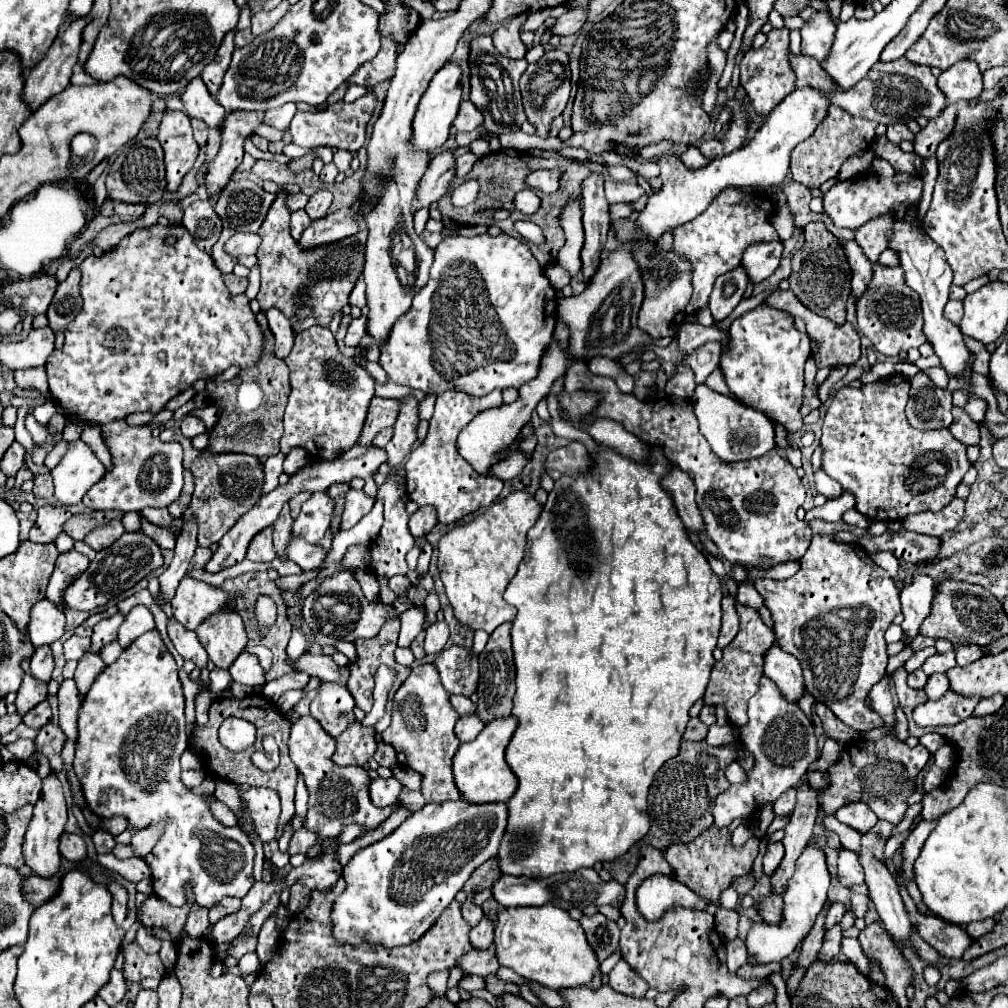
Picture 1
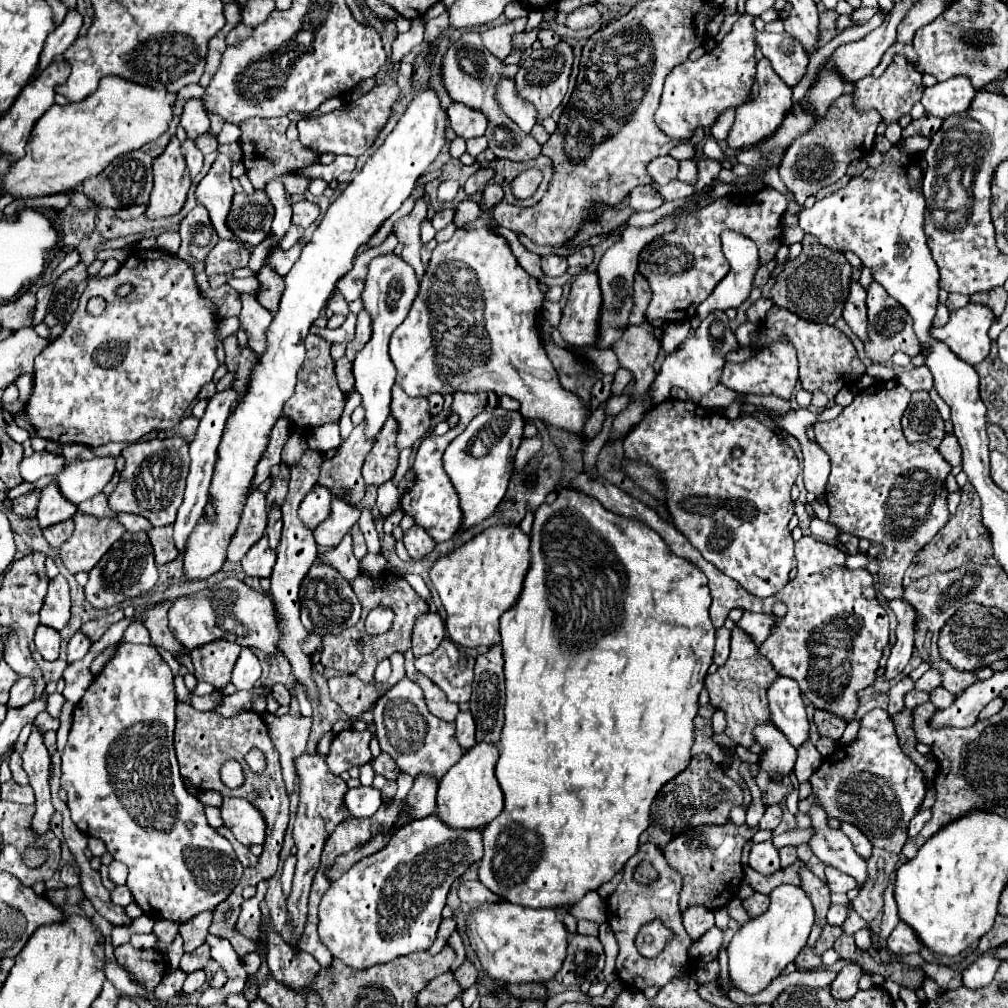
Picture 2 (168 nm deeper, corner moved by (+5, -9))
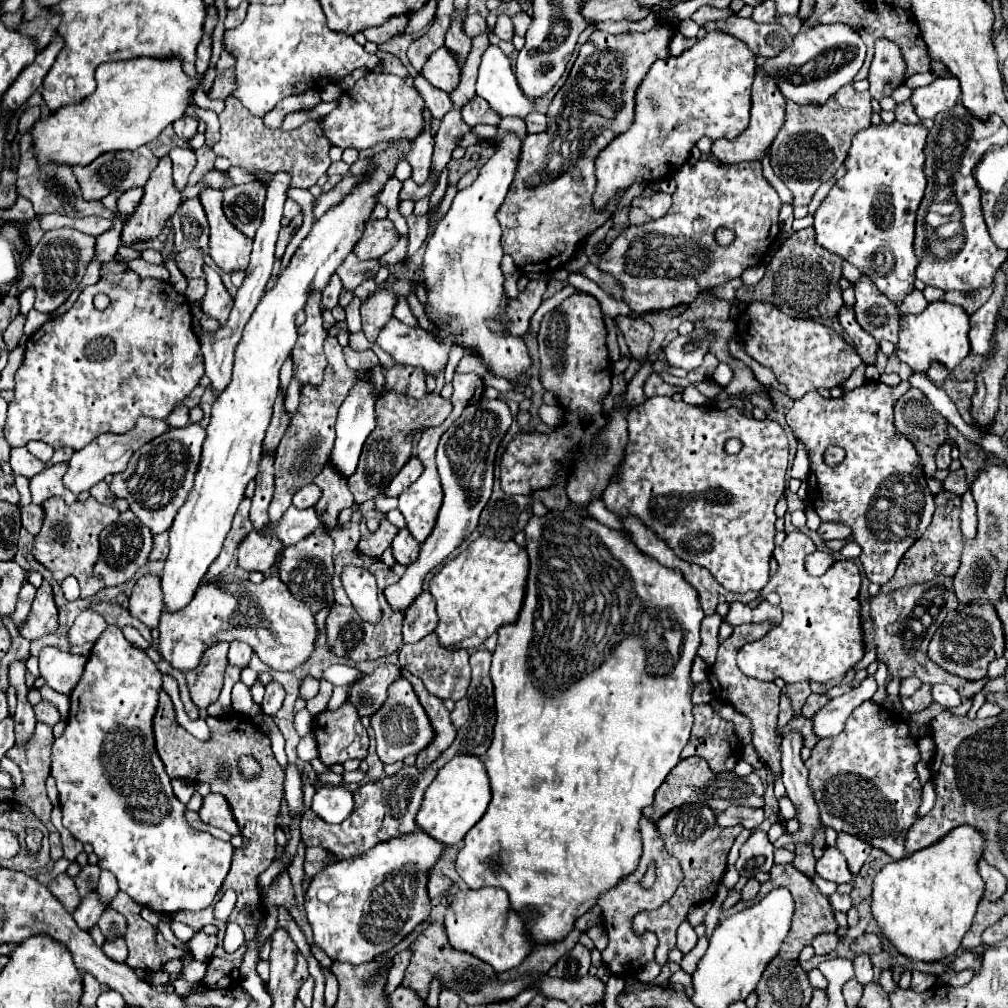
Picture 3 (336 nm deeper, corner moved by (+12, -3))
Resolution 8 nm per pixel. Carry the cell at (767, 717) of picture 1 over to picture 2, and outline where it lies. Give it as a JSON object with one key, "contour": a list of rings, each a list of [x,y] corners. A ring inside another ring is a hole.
{"contour":[[[759,725],[755,729],[755,739],[759,745],[765,747],[761,755],[761,769],[769,773],[773,781],[789,775],[797,761],[797,751],[789,745],[785,735],[775,725]]]}

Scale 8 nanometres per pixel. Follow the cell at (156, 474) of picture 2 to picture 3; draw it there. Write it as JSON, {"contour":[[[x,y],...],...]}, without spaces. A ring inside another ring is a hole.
{"contour":[[[186,425],[182,429],[168,429],[160,437],[142,445],[132,453],[126,471],[114,475],[110,483],[110,491],[114,497],[122,497],[130,503],[130,509],[138,515],[138,519],[150,527],[152,533],[166,531],[178,509],[184,505],[188,491],[192,489],[192,479],[196,467],[200,463],[200,451],[204,443],[206,431],[198,425]]]}

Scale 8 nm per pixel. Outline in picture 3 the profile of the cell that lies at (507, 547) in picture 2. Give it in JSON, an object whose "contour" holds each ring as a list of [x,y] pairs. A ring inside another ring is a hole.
{"contour":[[[480,535],[474,539],[466,551],[462,551],[456,559],[448,561],[432,579],[430,579],[430,593],[436,601],[438,609],[438,627],[436,633],[440,637],[440,643],[444,647],[452,649],[472,649],[484,643],[492,633],[496,633],[498,627],[516,621],[516,615],[522,607],[524,599],[524,587],[528,577],[528,555],[526,549],[510,541],[500,541],[496,537]]]}

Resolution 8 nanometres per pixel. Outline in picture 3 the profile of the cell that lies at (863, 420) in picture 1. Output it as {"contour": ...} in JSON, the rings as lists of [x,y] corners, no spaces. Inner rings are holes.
{"contour":[[[868,381],[842,399],[824,399],[812,391],[804,399],[794,401],[794,407],[786,413],[786,423],[804,441],[812,457],[808,497],[814,511],[822,523],[842,523],[852,529],[854,541],[862,547],[860,561],[864,573],[876,585],[892,579],[902,555],[924,535],[936,509],[916,447],[894,427],[894,405],[908,387],[908,381],[896,387]],[[836,445],[846,451],[846,457],[840,465],[830,467],[822,455],[828,447]]]}

